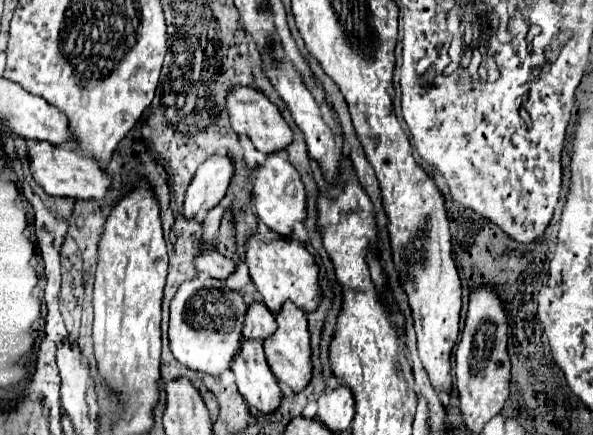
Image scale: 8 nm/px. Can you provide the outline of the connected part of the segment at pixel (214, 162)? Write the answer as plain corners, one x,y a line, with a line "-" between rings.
214,154
198,166
184,198
186,218
202,218
226,194
234,176
234,164
228,154

